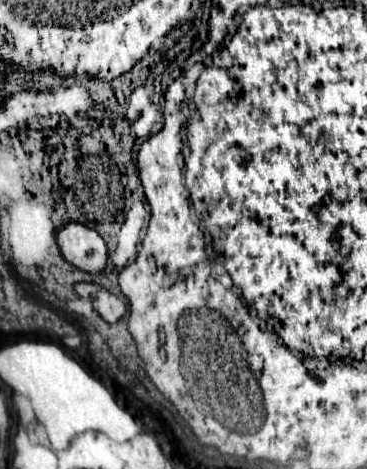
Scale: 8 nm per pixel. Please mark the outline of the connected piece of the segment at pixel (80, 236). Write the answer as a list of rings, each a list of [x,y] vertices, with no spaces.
[[[69,223],[57,233],[57,243],[63,257],[87,273],[99,273],[107,265],[107,243],[103,237],[85,225]]]

